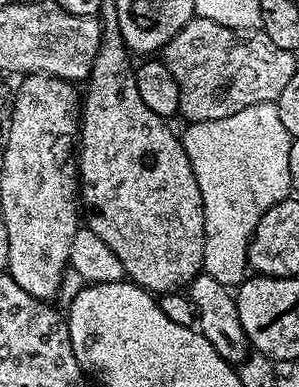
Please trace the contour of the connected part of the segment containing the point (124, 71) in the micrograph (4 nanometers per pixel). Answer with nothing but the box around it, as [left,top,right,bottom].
[79,41,205,296]

